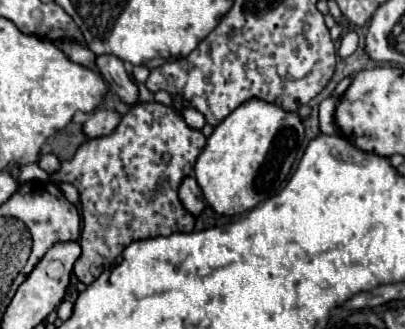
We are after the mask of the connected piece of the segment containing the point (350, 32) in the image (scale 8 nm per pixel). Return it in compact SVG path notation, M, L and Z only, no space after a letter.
M353 28L348 29L340 39L338 54L341 58L347 58L355 52L359 44L359 36Z

